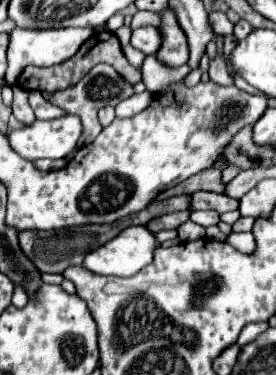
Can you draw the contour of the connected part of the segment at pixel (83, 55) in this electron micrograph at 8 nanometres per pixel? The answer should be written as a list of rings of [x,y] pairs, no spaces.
[[[100,31],[100,33],[92,35],[74,57],[70,57],[68,61],[64,61],[60,65],[52,65],[52,67],[32,67],[30,65],[30,67],[26,67],[20,73],[20,77],[18,77],[18,85],[22,89],[26,89],[26,91],[58,91],[58,89],[68,89],[68,85],[76,85],[96,63],[102,63],[102,61],[112,65],[124,77],[124,81],[128,81],[130,85],[136,85],[140,81],[140,71],[134,69],[126,61],[126,57],[122,53],[122,47],[118,43],[118,37],[114,33],[110,33],[110,31]]]

